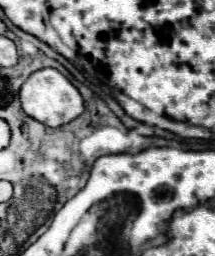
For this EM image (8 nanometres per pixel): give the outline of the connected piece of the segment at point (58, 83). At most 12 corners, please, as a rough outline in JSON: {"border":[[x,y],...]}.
{"border":[[57,69],[21,85],[23,111],[47,127],[83,113],[81,93]]}

